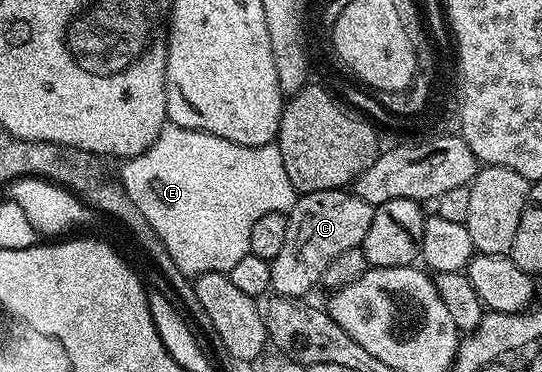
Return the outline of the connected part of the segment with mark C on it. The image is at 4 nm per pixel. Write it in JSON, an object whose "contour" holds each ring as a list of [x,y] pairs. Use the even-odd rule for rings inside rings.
{"contour":[[[332,188],[331,190],[319,190],[318,192],[306,192],[298,195],[293,209],[288,214],[287,234],[283,246],[277,257],[271,261],[271,289],[279,296],[308,297],[309,291],[316,284],[322,283],[325,268],[331,266],[334,258],[339,258],[343,250],[349,250],[361,245],[367,234],[367,226],[371,226],[374,205],[363,202],[363,198],[354,196],[352,191],[345,188]]]}

